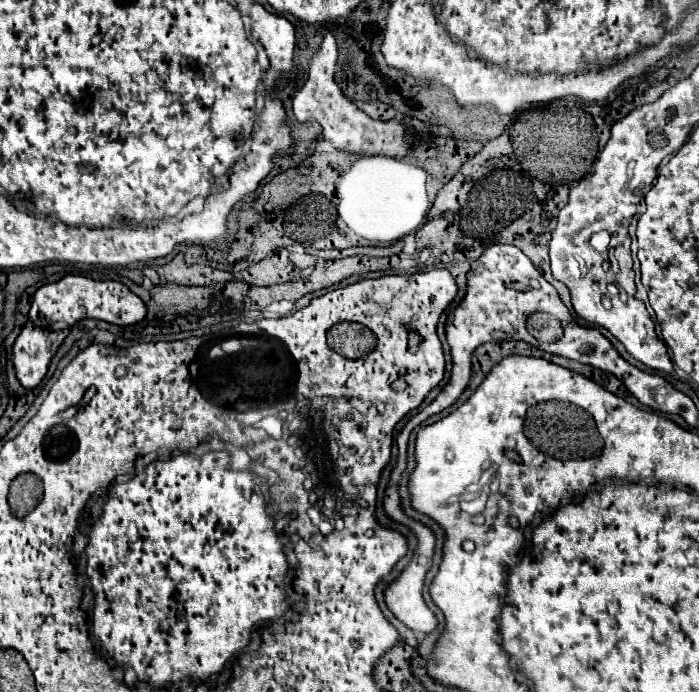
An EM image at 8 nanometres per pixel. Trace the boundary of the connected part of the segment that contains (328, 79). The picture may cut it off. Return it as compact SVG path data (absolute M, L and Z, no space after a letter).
M325 34L321 42L321 50L311 60L309 78L303 84L303 88L297 92L297 96L293 98L293 112L297 120L299 122L317 120L323 126L323 136L337 150L351 152L351 154L383 154L383 156L403 158L413 148L413 142L407 136L409 126L403 124L401 120L387 120L387 122L373 120L365 112L361 112L355 104L351 104L333 80L335 62L337 62L335 38L331 34Z

